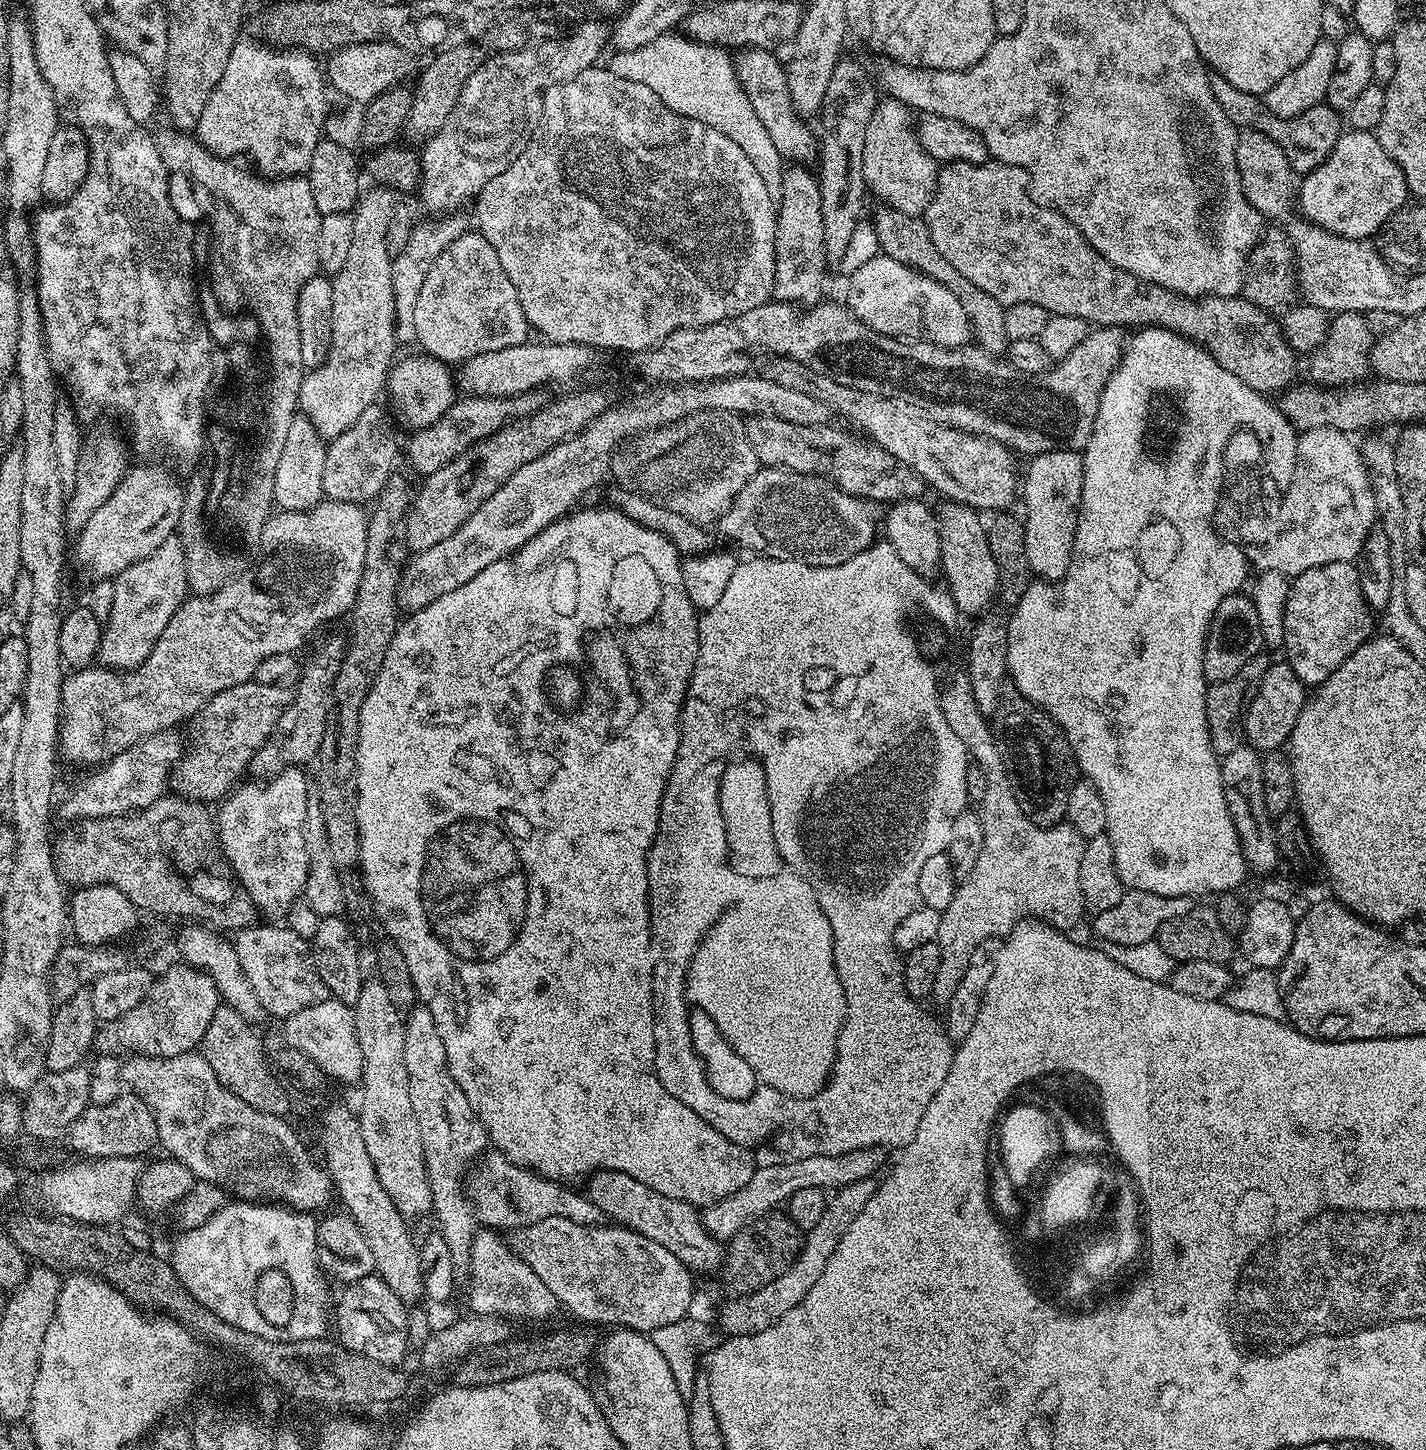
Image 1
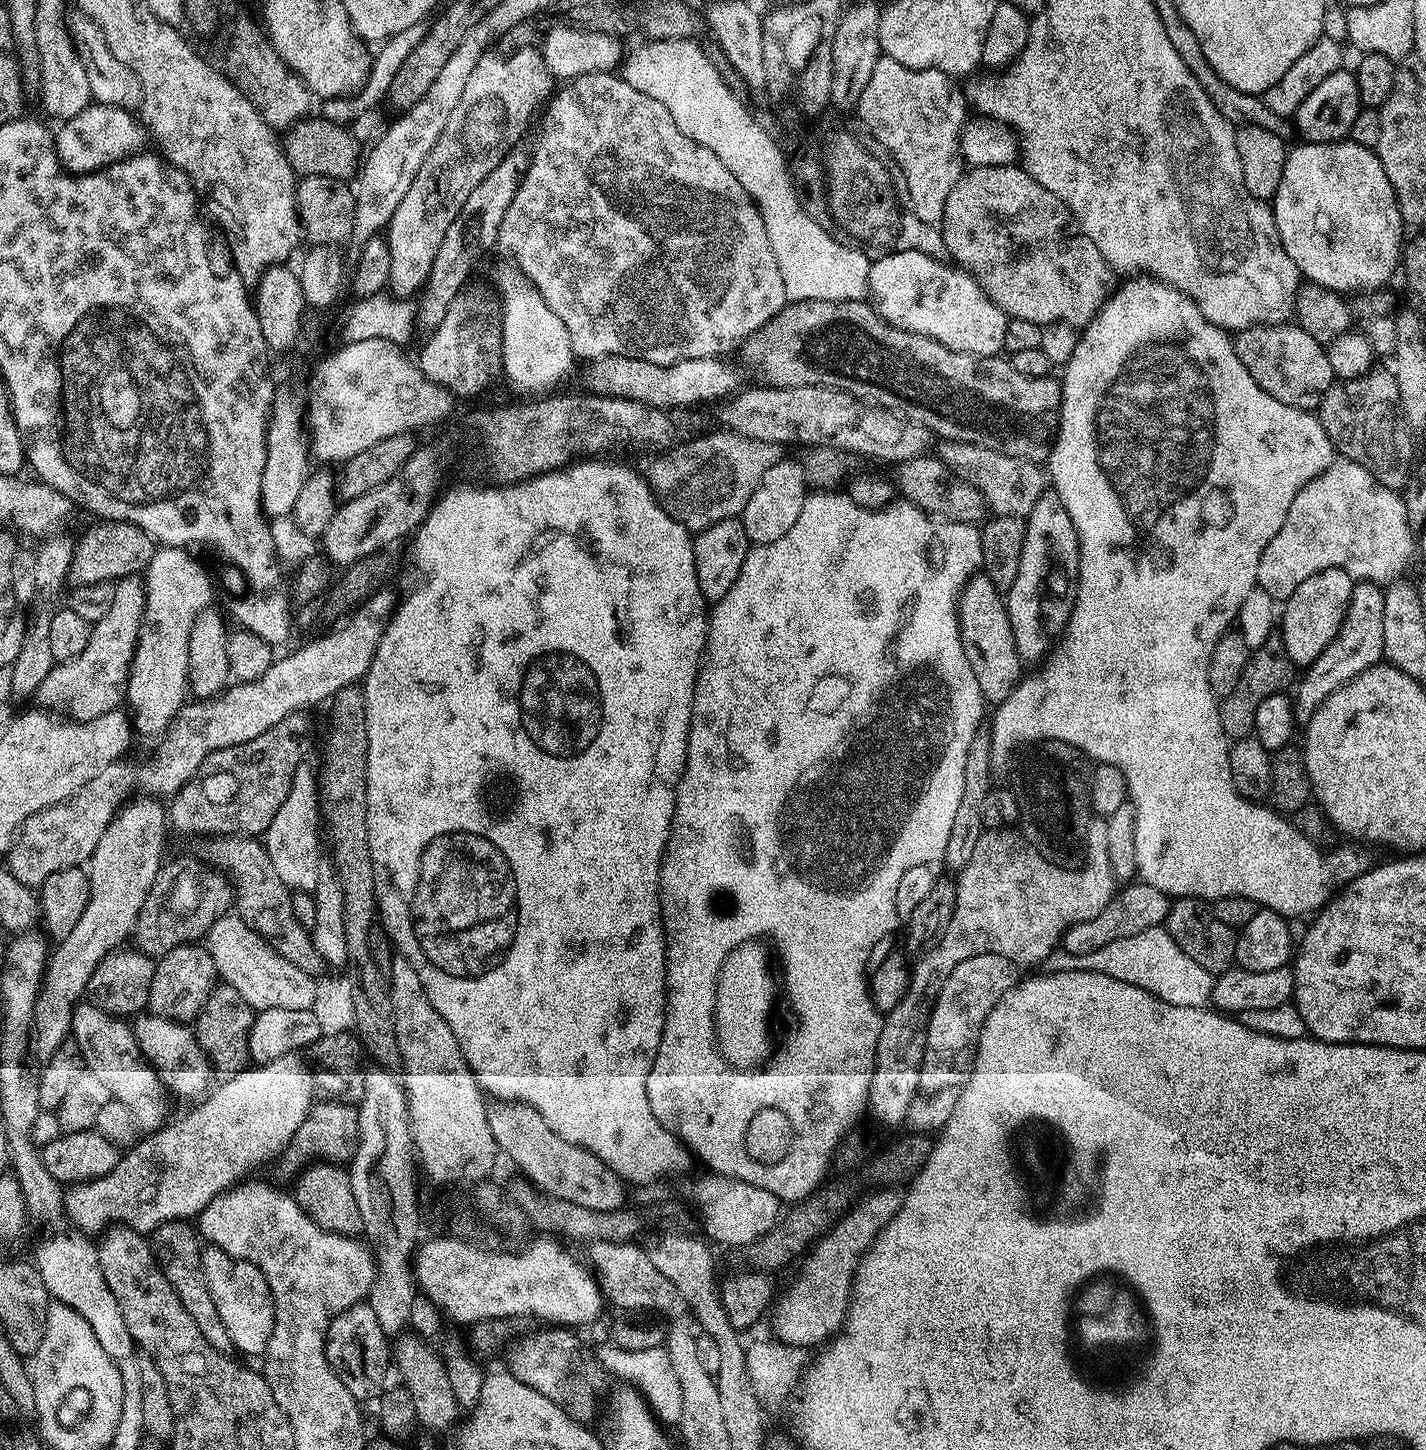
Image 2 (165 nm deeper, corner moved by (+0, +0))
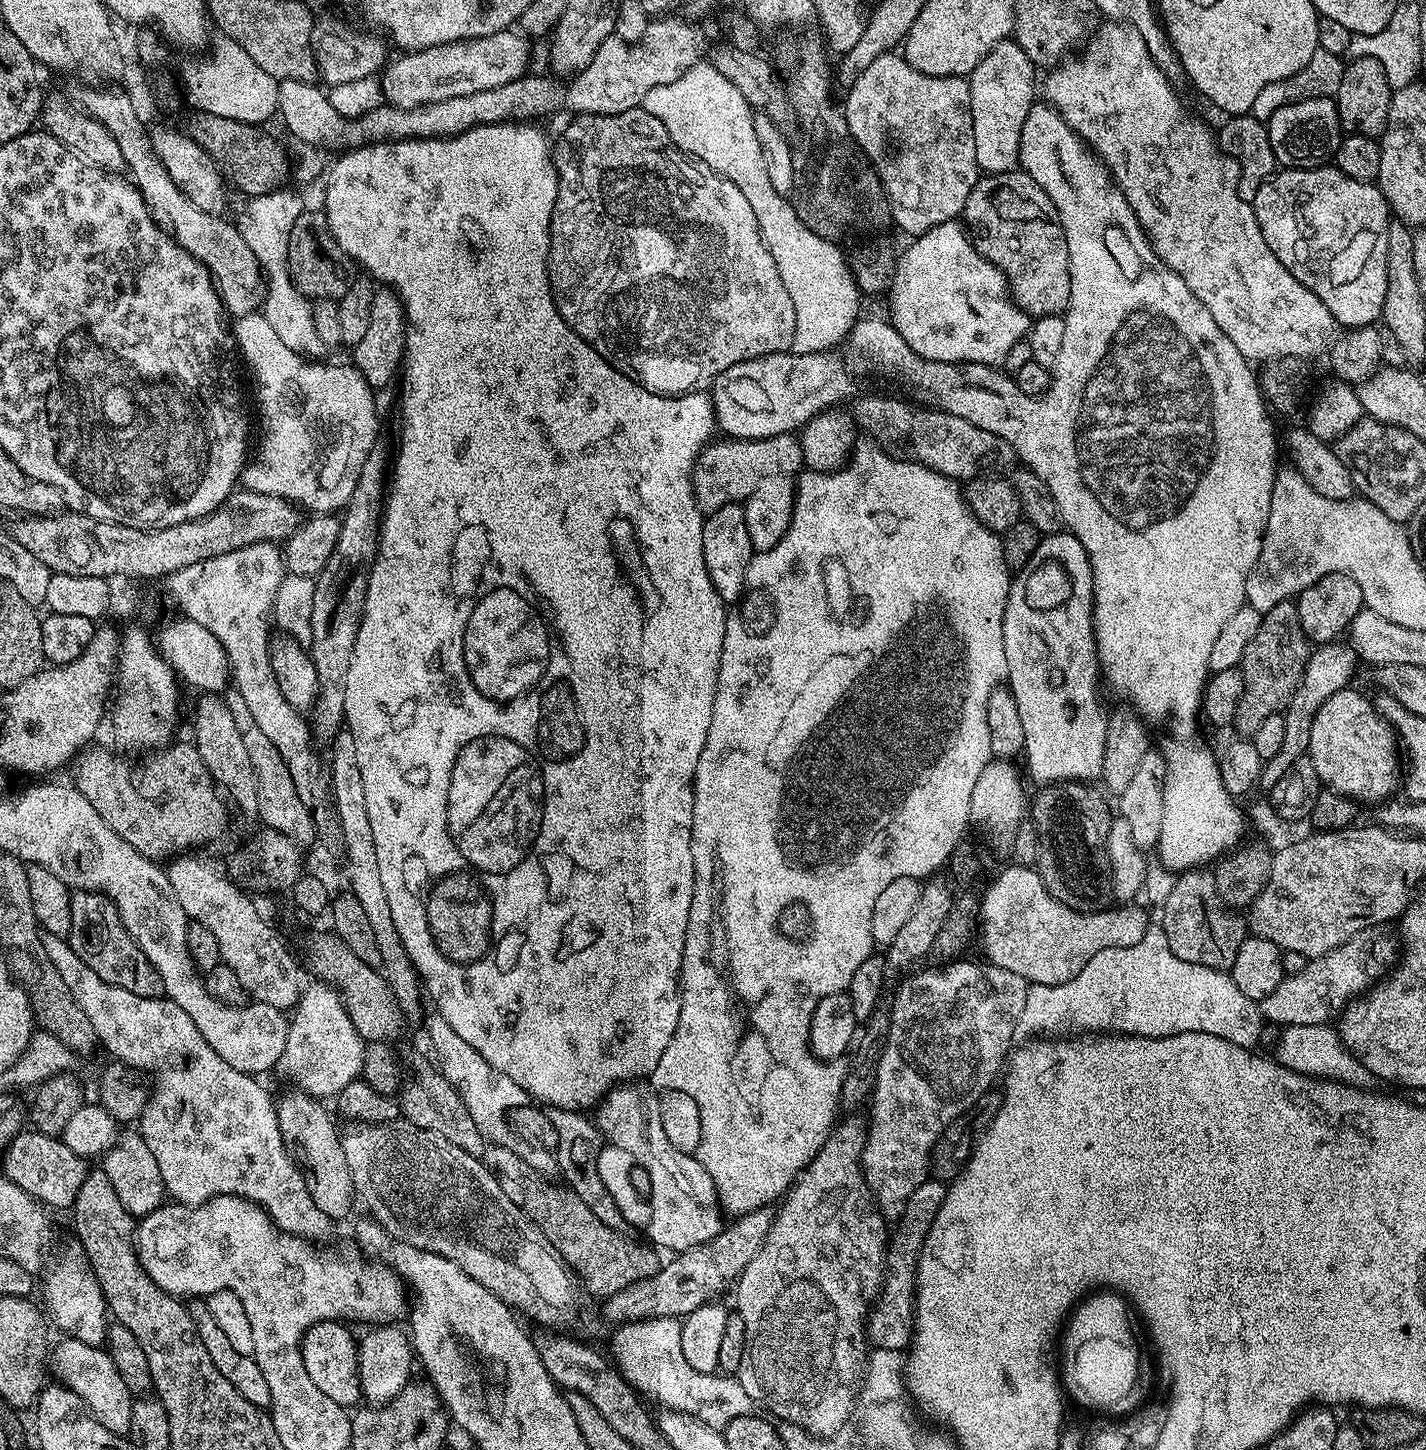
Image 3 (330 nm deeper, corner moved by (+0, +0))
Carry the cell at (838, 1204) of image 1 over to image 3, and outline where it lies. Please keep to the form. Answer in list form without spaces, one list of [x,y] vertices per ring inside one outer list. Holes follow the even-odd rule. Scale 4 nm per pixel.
[[[929,1178],[914,1190],[907,1204],[903,1205],[904,1221],[894,1228],[893,1236],[886,1248],[886,1283],[868,1313],[866,1329],[872,1348],[903,1353],[916,1335],[916,1289],[918,1287],[918,1265],[928,1231],[932,1228],[942,1202],[946,1198],[949,1185],[937,1178]]]

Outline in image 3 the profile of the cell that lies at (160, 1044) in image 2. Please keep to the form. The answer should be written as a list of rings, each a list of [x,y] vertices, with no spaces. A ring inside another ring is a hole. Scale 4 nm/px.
[[[44,932],[42,946],[46,946],[46,955],[50,962],[54,962],[54,970],[58,970],[62,982],[66,982],[74,1002],[82,1006],[86,1018],[90,1018],[90,1026],[94,1026],[94,1034],[102,1048],[104,1044],[112,1058],[137,1068],[154,1081],[148,1105],[138,1121],[138,1131],[146,1146],[150,1146],[154,1162],[158,1162],[165,1193],[175,1203],[189,1206],[205,1204],[215,1196],[241,1196],[259,1204],[282,1232],[290,1232],[310,1242],[319,1241],[319,1236],[326,1235],[330,1218],[314,1206],[303,1171],[282,1142],[276,1100],[256,1081],[259,1079],[242,1070],[234,1070],[230,1062],[222,1062],[222,1058],[214,1054],[210,1042],[202,1038],[190,1014],[186,1014],[186,1010],[173,1000],[142,998],[98,978],[98,974],[94,974],[94,970],[90,970],[78,954],[74,954],[65,937]]]

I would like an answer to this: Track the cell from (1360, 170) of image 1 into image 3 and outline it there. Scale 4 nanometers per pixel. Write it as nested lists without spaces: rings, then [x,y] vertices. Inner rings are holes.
[[[1335,166],[1290,168],[1273,174],[1250,203],[1274,258],[1322,298],[1337,325],[1353,330],[1381,319],[1390,209],[1375,183],[1350,178]]]

